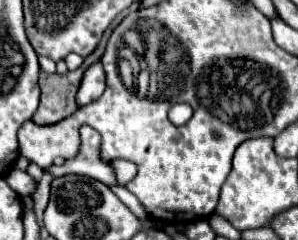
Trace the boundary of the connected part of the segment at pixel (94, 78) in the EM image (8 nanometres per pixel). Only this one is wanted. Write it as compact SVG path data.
M96 61L96 63L92 63L92 65L84 71L80 89L78 89L78 93L76 93L76 103L78 103L78 105L86 105L86 103L90 103L90 101L96 101L96 99L104 93L104 87L106 87L104 67L102 67L102 61Z

